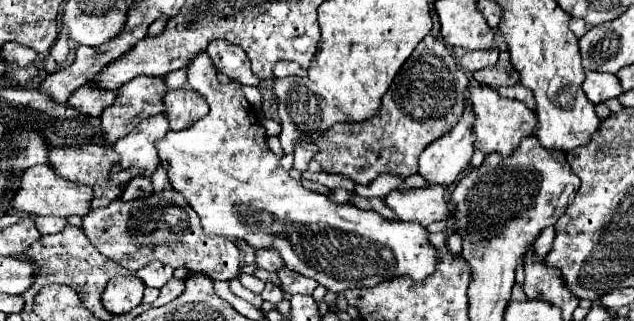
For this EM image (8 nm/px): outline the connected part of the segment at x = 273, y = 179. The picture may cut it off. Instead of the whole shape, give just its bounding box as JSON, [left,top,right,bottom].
[157,53,437,293]

